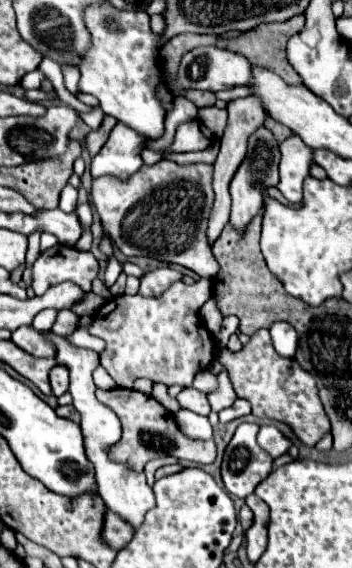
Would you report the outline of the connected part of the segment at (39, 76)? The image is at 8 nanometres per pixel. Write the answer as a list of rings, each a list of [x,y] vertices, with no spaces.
[[[34,70],[34,72],[26,74],[26,76],[20,80],[20,88],[24,88],[24,90],[38,90],[38,88],[42,86],[44,78],[46,78],[46,76],[44,76],[40,70]]]

